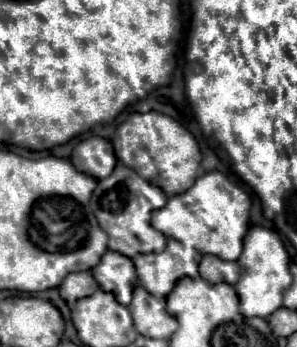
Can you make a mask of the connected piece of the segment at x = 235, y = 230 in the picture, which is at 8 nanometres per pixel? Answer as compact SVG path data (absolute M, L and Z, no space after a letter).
M214 170L202 174L186 192L172 196L164 208L154 210L150 224L164 236L182 242L184 246L192 246L202 254L214 254L222 260L238 260L248 230L248 212L250 196L222 172Z

